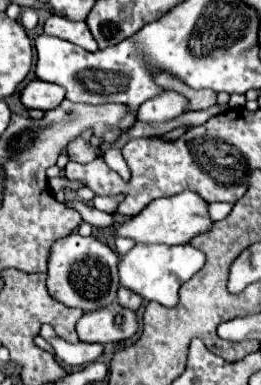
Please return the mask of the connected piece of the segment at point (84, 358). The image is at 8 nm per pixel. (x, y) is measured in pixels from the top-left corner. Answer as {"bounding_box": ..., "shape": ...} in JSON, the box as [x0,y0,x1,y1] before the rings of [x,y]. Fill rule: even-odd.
{"bounding_box":[40,324,104,366],"shape":[[[44,324],[40,328],[40,336],[54,348],[56,358],[60,358],[64,364],[68,366],[84,366],[90,364],[94,360],[98,360],[98,356],[102,354],[104,346],[102,344],[86,344],[86,342],[76,342],[70,344],[66,340],[62,340],[52,326]]]}

